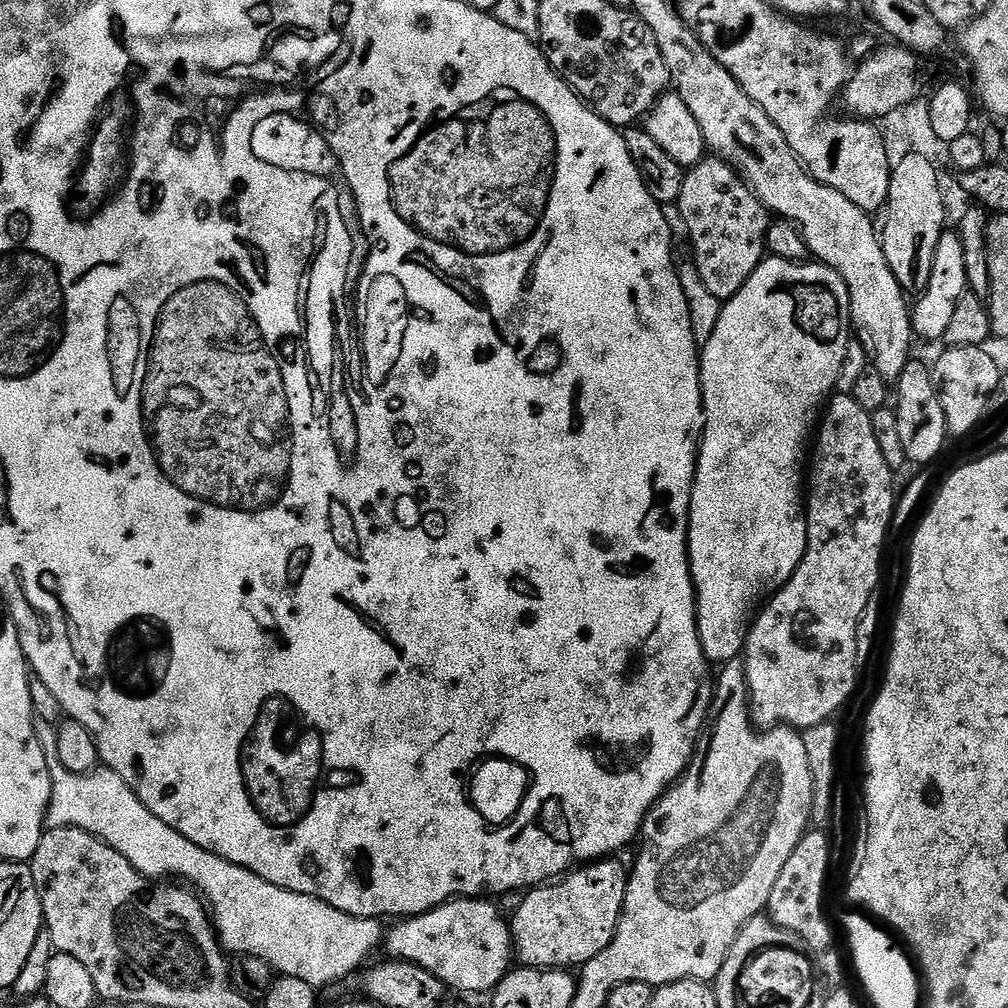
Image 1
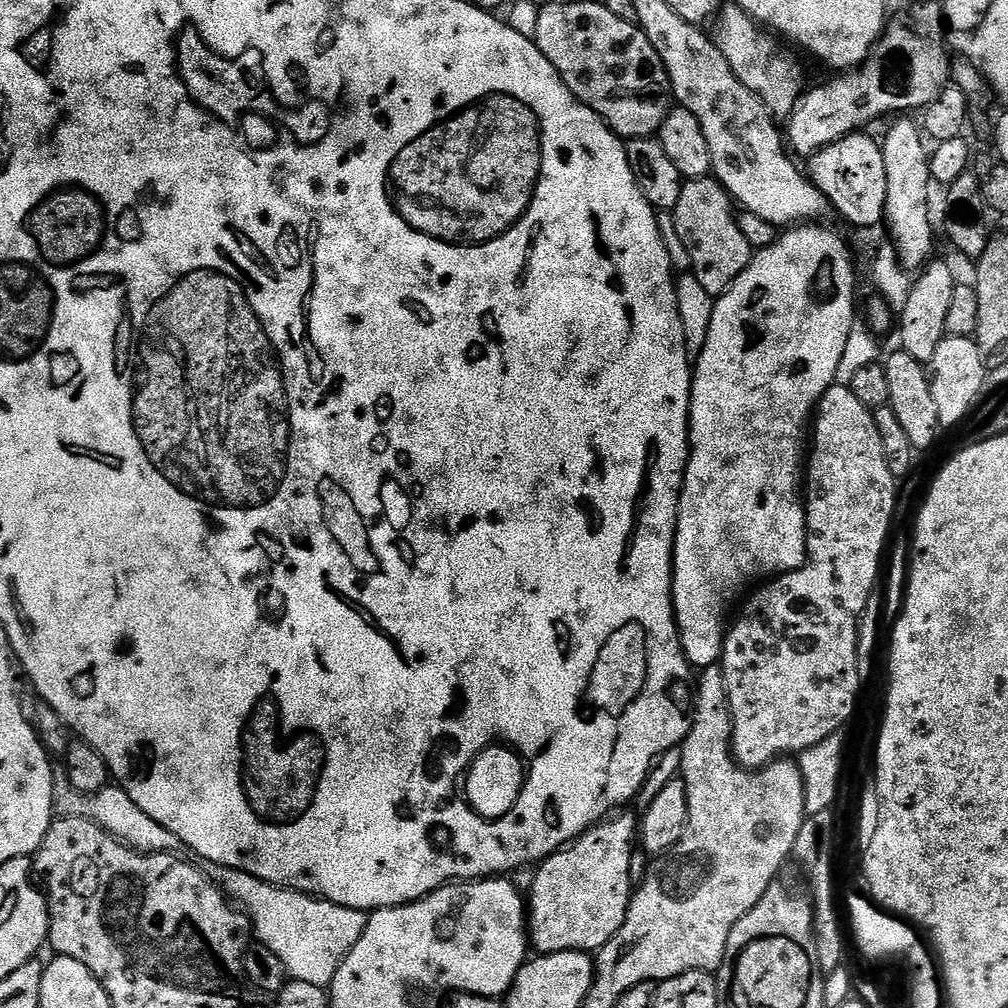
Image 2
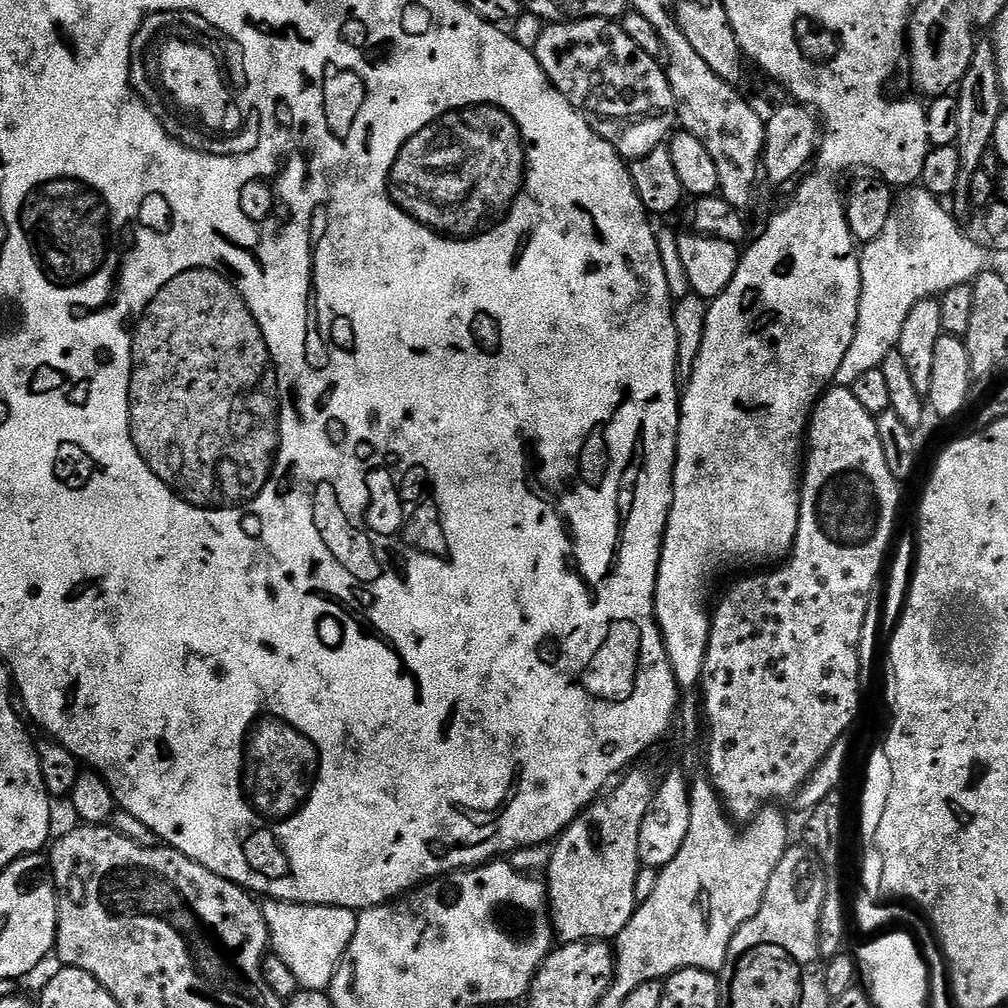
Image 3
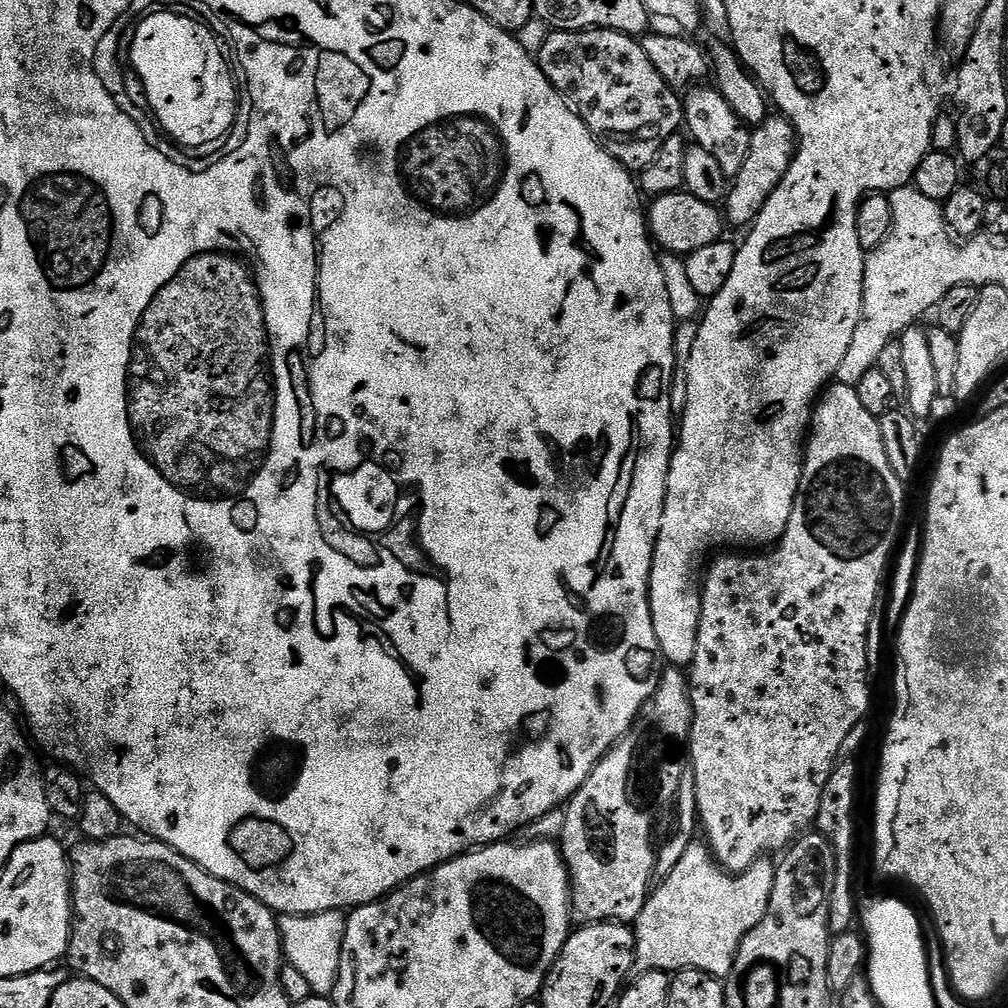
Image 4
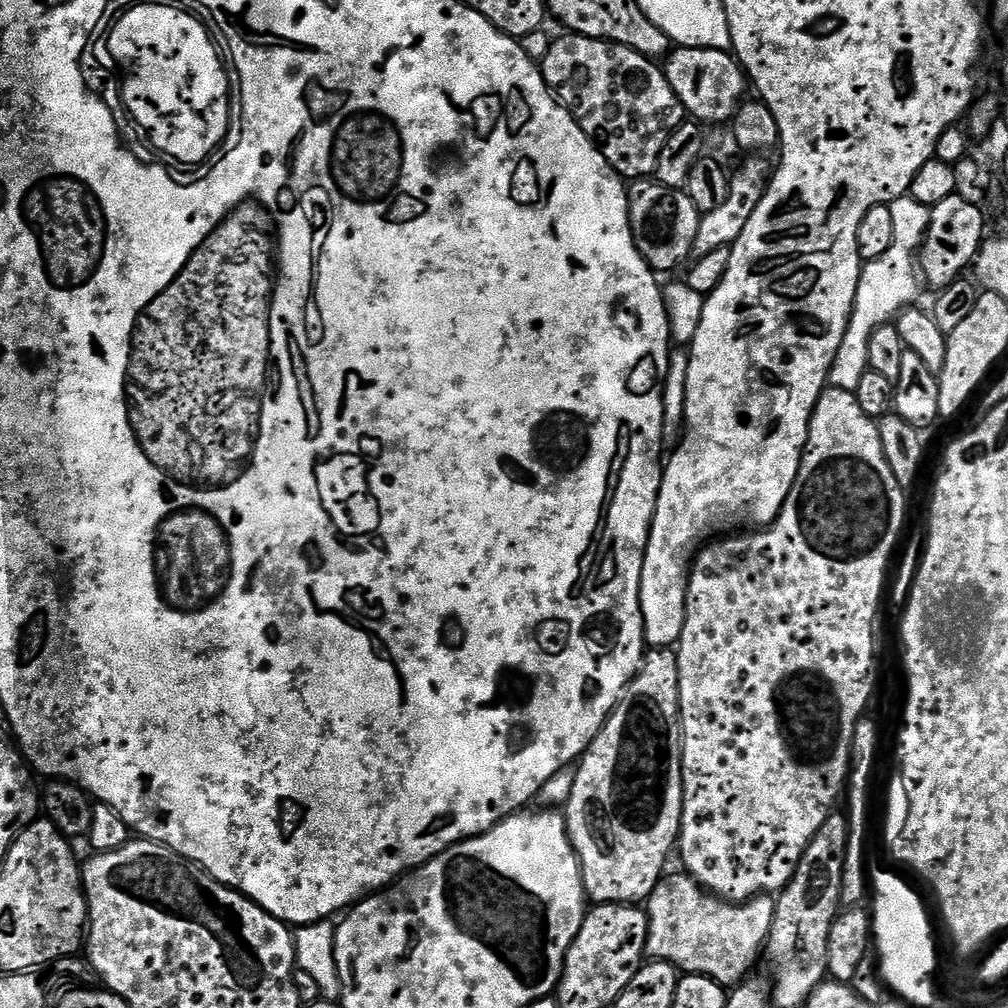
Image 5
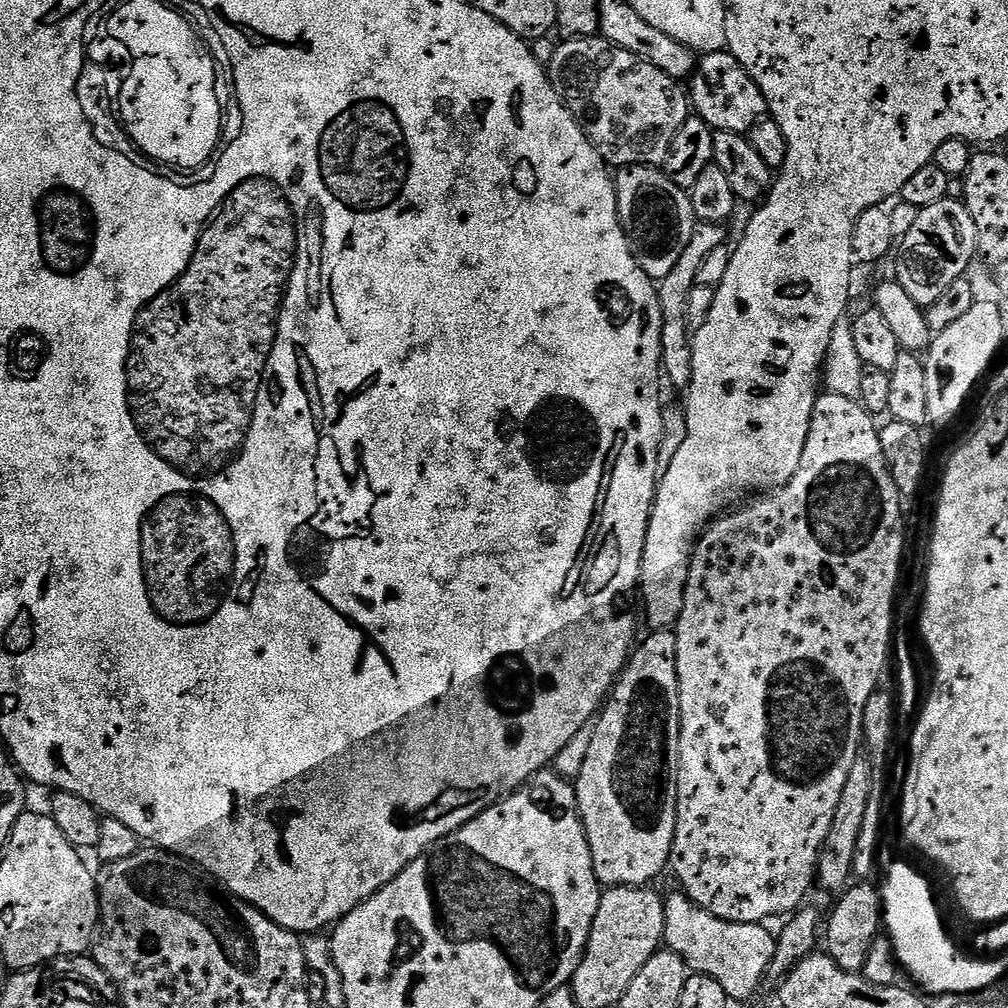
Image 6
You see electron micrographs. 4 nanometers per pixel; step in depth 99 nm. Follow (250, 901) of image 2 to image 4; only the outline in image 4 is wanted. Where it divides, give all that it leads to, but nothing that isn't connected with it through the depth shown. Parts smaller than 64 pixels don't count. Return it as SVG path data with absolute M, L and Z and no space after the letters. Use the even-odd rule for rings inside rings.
M319 912L313 916L280 916L280 941L284 943L283 959L299 970L310 982L313 993L317 996L328 996L336 985L342 942L348 925L345 913Z

